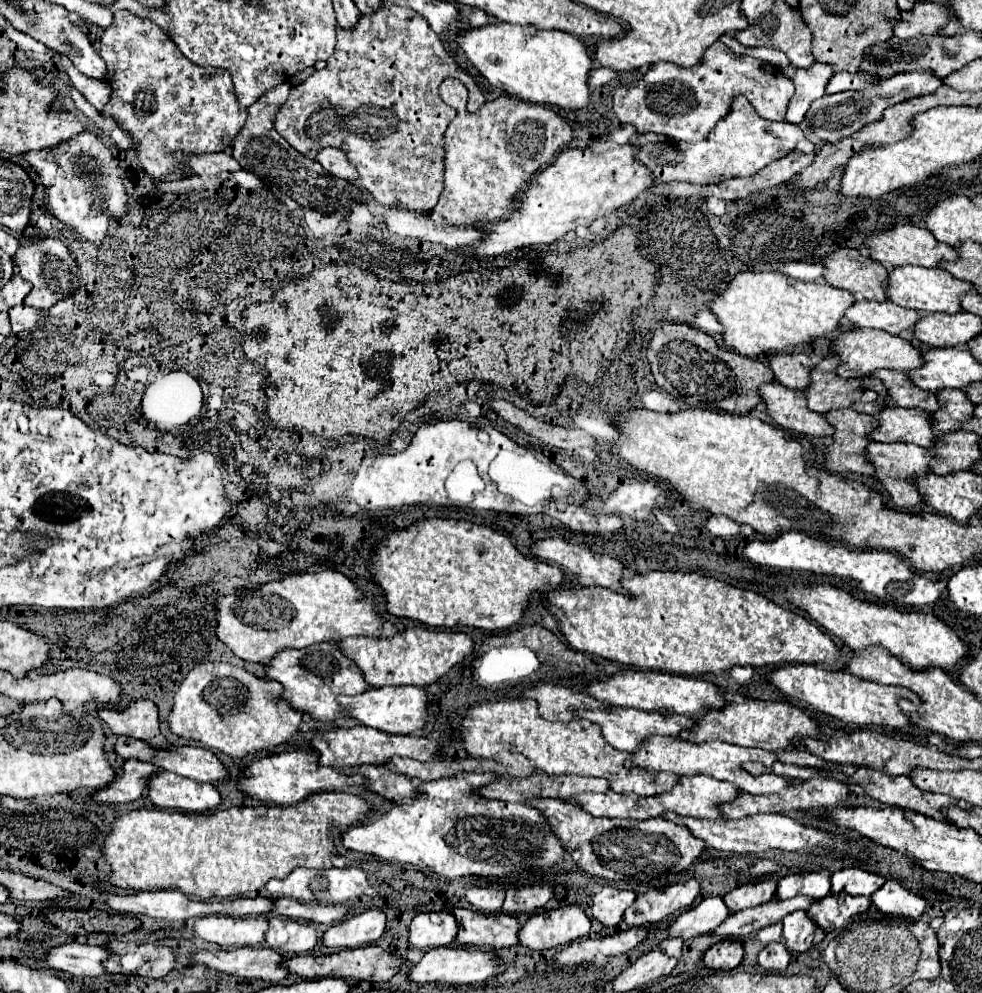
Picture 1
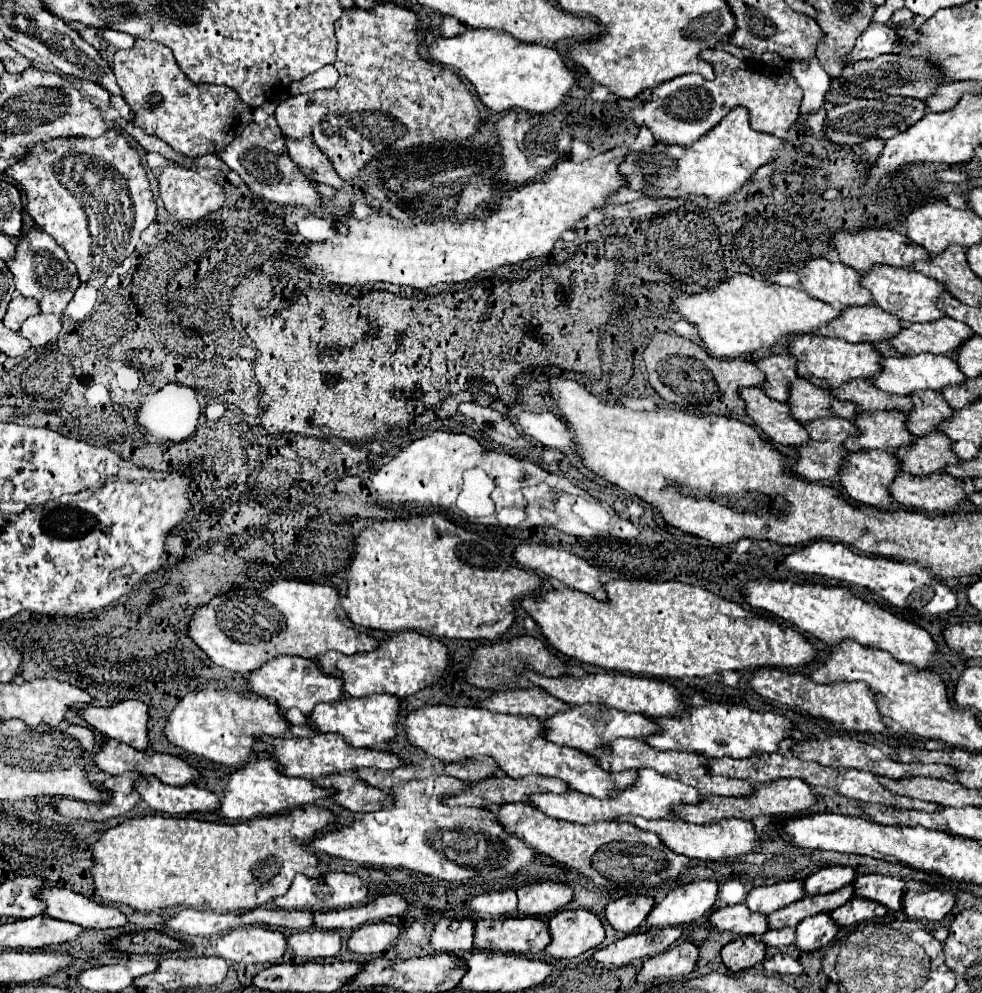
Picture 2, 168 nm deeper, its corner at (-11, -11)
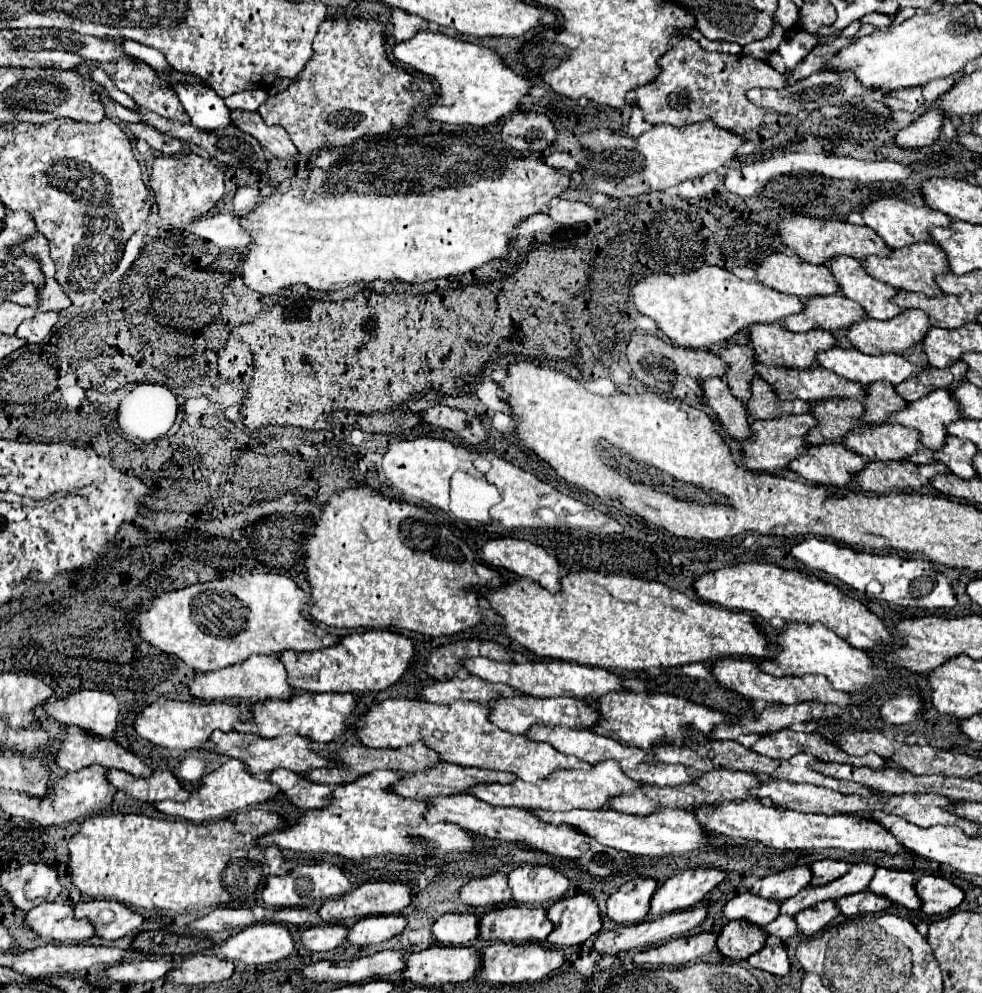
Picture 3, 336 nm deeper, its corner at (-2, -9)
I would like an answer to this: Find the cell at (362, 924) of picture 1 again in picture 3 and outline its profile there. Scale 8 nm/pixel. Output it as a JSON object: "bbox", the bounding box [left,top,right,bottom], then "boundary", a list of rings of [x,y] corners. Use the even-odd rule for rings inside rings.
{"bbox":[346,916,406,948],"boundary":[[[368,916],[360,918],[352,928],[346,940],[352,946],[364,948],[372,944],[380,944],[396,934],[400,934],[406,926],[404,916]]]}

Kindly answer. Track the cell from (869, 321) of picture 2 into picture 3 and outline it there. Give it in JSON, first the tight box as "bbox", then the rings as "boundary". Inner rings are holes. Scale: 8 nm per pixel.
{"bbox":[784,296,866,332],"boundary":[[[816,296],[804,302],[806,308],[790,318],[784,318],[784,326],[792,332],[808,332],[808,330],[848,330],[854,322],[866,318],[862,306],[834,296]]]}

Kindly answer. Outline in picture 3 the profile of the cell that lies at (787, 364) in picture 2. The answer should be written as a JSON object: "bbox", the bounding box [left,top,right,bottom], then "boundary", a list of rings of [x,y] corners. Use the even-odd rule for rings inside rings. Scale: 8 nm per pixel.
{"bbox":[720,344,758,402],"boundary":[[[734,344],[734,346],[726,348],[720,356],[730,366],[730,370],[726,374],[726,382],[730,382],[732,394],[736,398],[742,398],[744,402],[748,402],[750,400],[750,382],[752,382],[752,378],[758,376],[758,370],[756,370],[758,360],[754,360],[752,346]]]}

